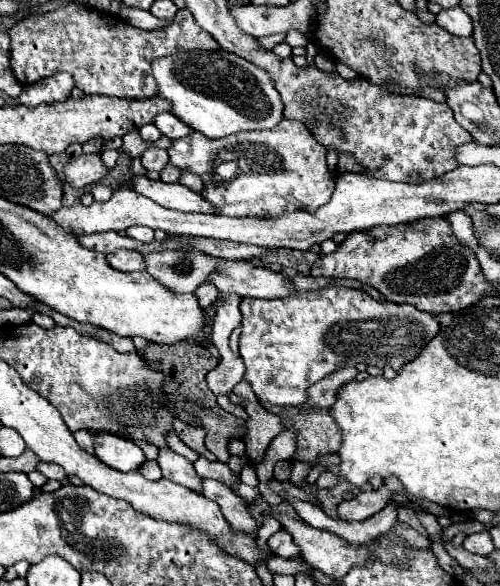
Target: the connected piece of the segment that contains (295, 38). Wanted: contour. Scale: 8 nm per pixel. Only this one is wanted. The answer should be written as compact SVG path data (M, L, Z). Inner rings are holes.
M290 30L285 38L285 42L292 48L294 47L306 47L308 43L308 37L298 30Z

